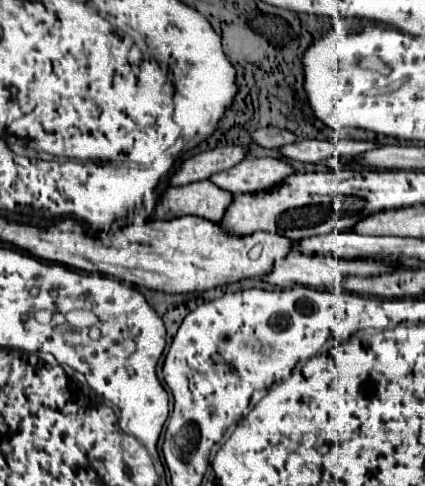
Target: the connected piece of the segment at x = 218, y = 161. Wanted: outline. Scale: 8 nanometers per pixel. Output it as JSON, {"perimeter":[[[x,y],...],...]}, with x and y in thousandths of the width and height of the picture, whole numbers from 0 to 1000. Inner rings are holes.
{"perimeter":[[[572,298],[544,302],[511,302],[496,311],[478,311],[440,327],[426,348],[402,364],[402,381],[440,381],[454,372],[478,372],[506,360],[511,352],[544,348],[548,340],[567,335],[581,323],[586,307]]]}

